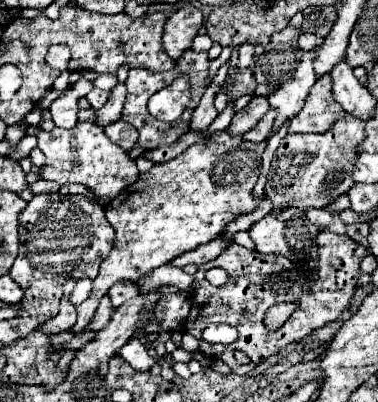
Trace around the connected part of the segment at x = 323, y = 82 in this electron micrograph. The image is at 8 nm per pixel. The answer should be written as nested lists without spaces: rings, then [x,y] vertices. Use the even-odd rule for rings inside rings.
[[[324,75],[314,83],[306,97],[304,109],[290,121],[292,133],[326,133],[334,121],[340,121],[346,115],[342,105],[334,101],[330,75]]]

